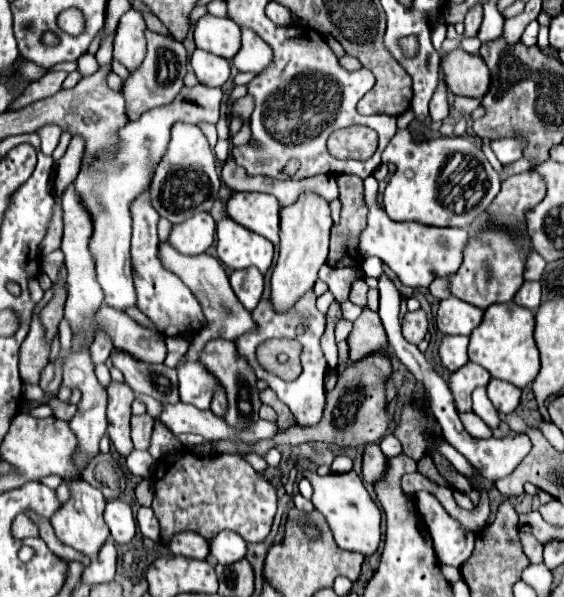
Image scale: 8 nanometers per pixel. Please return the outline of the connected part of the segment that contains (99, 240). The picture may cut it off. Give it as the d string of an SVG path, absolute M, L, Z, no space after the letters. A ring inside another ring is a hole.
M202 84L184 86L175 100L167 105L152 108L136 122L128 122L118 130L118 144L114 152L100 152L92 162L84 162L74 180L80 202L86 206L86 212L92 218L92 238L90 252L96 264L96 280L104 290L104 302L116 310L124 310L136 304L136 292L132 284L132 264L130 264L130 232L132 216L130 204L138 194L146 192L150 186L154 168L166 154L170 142L170 128L176 122L200 124L200 122L218 122L218 110L222 102L220 88L208 88Z

